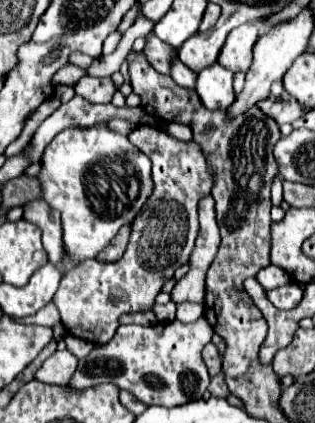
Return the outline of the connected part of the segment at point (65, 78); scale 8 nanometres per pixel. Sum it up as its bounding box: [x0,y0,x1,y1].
[54,65,84,85]

